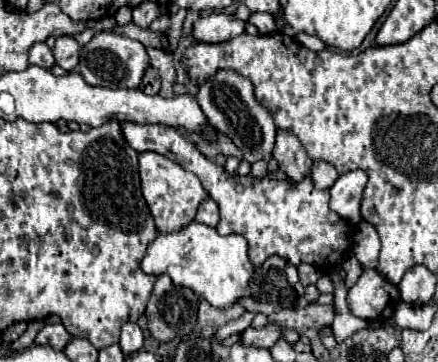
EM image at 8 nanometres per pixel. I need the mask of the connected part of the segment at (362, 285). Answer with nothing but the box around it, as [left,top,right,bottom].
[348,269,400,321]

